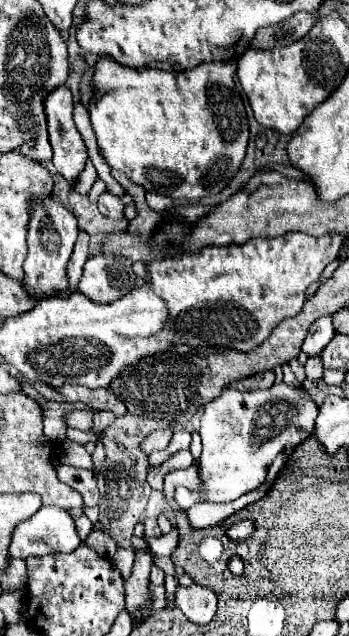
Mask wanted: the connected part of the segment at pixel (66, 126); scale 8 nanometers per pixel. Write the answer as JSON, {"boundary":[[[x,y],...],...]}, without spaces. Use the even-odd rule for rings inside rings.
{"boundary":[[[66,86],[56,88],[46,98],[46,116],[48,116],[48,134],[54,150],[54,166],[68,180],[70,188],[76,186],[76,180],[86,164],[86,146],[80,132],[72,120],[72,92]]]}

